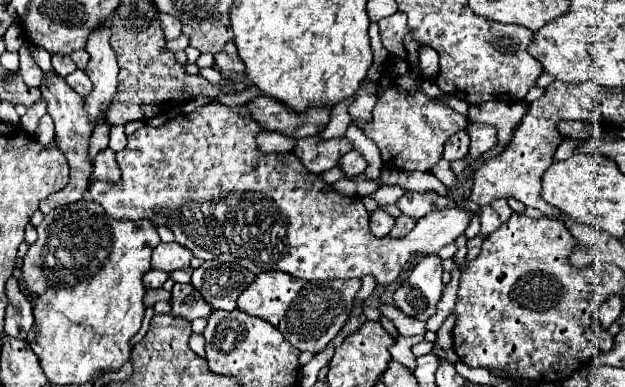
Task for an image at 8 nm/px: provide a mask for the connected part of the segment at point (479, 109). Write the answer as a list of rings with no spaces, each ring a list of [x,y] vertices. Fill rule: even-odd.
[[[488,101],[470,105],[468,121],[470,123],[486,123],[498,131],[498,145],[506,147],[512,141],[514,127],[520,123],[528,109],[528,103],[504,103],[504,101]]]

